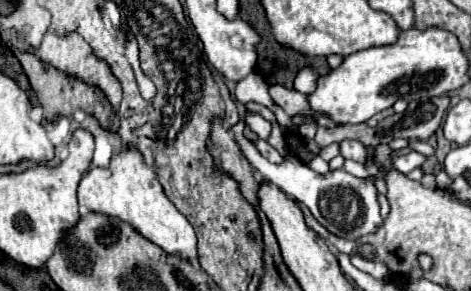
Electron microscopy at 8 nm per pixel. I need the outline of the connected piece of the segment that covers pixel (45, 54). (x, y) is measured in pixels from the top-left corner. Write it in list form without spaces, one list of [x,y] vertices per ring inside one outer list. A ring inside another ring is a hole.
[[[50,31],[50,33],[44,35],[42,47],[40,47],[40,49],[34,49],[34,55],[36,55],[40,61],[56,67],[58,71],[62,71],[62,73],[66,73],[66,75],[70,75],[70,77],[74,77],[74,79],[80,79],[80,81],[84,81],[84,83],[88,83],[88,85],[92,85],[92,87],[98,87],[98,89],[108,97],[112,109],[118,111],[120,99],[122,99],[122,87],[120,87],[120,83],[118,83],[116,77],[112,75],[112,71],[110,71],[110,67],[106,65],[106,61],[98,59],[98,57],[92,53],[90,45],[88,45],[78,33],[70,33],[68,37],[62,37],[62,35]]]

